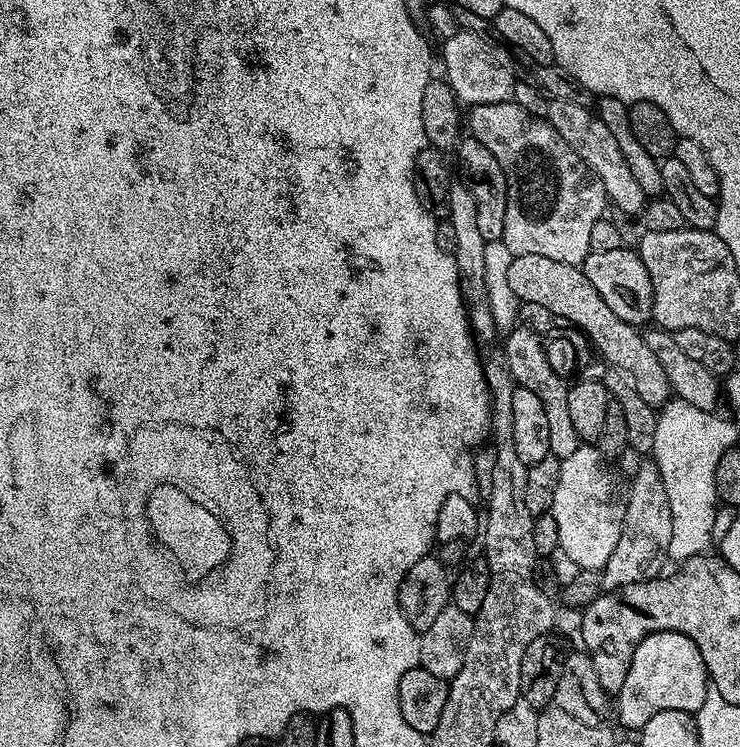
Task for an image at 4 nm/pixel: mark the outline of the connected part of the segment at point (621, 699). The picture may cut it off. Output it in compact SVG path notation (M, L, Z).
M655 632L642 638L634 650L626 682L622 682L622 690L614 696L614 716L620 719L622 727L641 730L654 714L664 710L695 714L706 702L708 691L706 662L696 643L681 632Z

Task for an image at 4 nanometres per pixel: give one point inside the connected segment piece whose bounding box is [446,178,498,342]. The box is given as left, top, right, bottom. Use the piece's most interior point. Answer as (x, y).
(469, 248)

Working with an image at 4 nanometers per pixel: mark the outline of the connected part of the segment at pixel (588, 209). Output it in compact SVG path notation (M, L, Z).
M512 100L494 102L493 104L473 104L466 116L467 131L490 154L498 166L506 174L508 183L508 197L506 198L506 230L502 243L512 251L513 256L522 254L542 254L542 258L554 258L554 262L566 262L577 266L583 265L584 259L590 252L590 233L594 222L598 222L604 215L604 208L609 207L608 195L600 179L592 175L587 164L554 130L542 116L535 116Z

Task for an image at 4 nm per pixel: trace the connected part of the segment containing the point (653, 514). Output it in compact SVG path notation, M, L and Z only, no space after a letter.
M647 463L637 470L632 484L630 480L630 487L626 492L628 505L622 522L622 534L618 538L618 546L614 546L614 554L610 554L610 562L606 562L600 572L601 589L611 590L630 586L634 582L654 580L665 571L664 560L669 559L668 547L672 533L670 502L666 502L666 486L655 463Z

